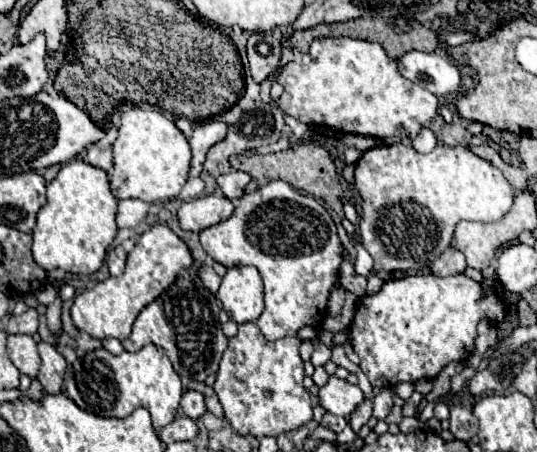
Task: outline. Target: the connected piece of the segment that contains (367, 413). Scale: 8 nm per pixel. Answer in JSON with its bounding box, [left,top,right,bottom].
[350,400,372,434]

